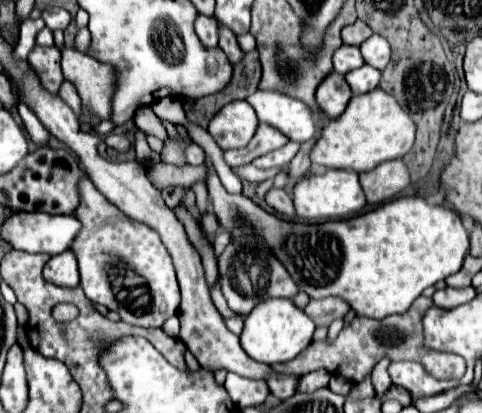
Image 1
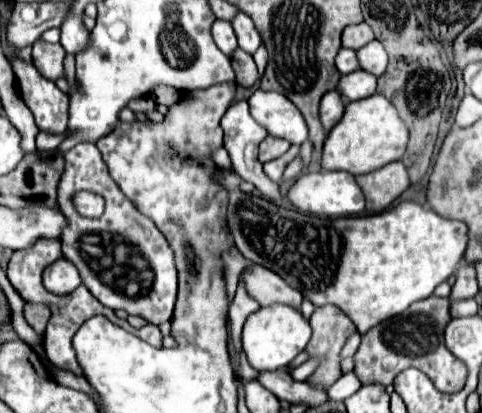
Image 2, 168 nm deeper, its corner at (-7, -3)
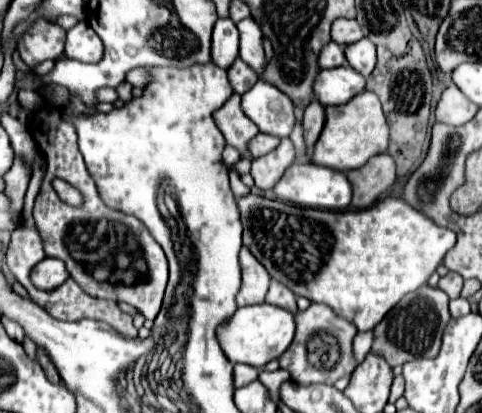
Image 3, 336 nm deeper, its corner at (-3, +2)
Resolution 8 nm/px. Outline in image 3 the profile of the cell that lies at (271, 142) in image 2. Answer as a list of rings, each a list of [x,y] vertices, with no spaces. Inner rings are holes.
[[[259,133],[257,137],[251,139],[249,143],[249,151],[253,157],[261,157],[261,155],[267,155],[269,151],[273,151],[277,145],[279,145],[279,137],[273,137],[273,135],[267,135],[267,133]]]

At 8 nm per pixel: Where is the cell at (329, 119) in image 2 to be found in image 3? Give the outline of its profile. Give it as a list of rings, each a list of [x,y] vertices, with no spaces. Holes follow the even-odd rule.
[[[311,101],[305,109],[305,117],[303,117],[303,129],[305,129],[305,141],[307,141],[307,155],[311,155],[315,141],[321,135],[321,129],[325,125],[325,105],[321,105],[319,101]]]

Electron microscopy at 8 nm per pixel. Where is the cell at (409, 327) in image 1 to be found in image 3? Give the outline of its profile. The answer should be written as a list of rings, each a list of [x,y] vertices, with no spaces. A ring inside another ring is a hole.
[[[429,285],[419,291],[403,297],[385,317],[377,323],[377,331],[373,329],[373,347],[371,351],[383,357],[391,367],[413,361],[415,357],[431,357],[431,341],[441,341],[443,329],[449,315],[449,297],[441,289],[433,289]]]

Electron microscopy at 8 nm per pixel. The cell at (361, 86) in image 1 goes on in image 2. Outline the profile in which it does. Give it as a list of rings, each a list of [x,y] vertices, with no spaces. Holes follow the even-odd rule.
[[[355,70],[351,74],[345,74],[337,82],[337,92],[347,102],[367,98],[367,96],[375,94],[375,88],[377,88],[377,78],[371,76],[369,72],[363,72],[363,70]]]

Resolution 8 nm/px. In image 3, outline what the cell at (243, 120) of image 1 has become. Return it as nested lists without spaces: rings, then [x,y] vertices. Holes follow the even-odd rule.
[[[233,93],[227,103],[213,113],[213,119],[217,127],[221,129],[227,145],[235,147],[241,155],[241,159],[253,159],[247,145],[249,141],[259,133],[255,123],[243,113],[241,109],[241,95]]]

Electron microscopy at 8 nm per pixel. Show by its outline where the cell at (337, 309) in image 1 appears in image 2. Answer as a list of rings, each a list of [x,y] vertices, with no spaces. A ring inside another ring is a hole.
[[[335,306],[315,308],[309,324],[313,328],[313,336],[305,352],[309,358],[317,358],[319,366],[307,378],[307,382],[329,388],[343,374],[339,352],[345,346],[347,338],[355,332],[355,324]]]

